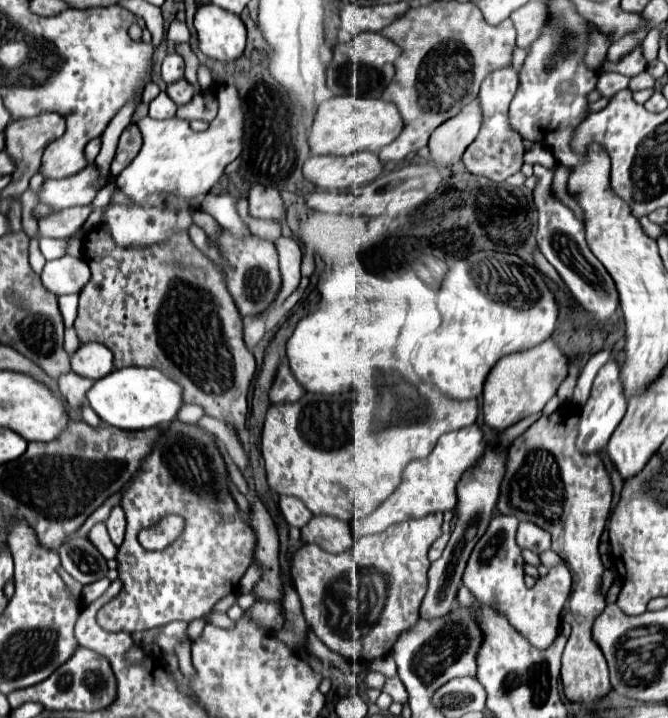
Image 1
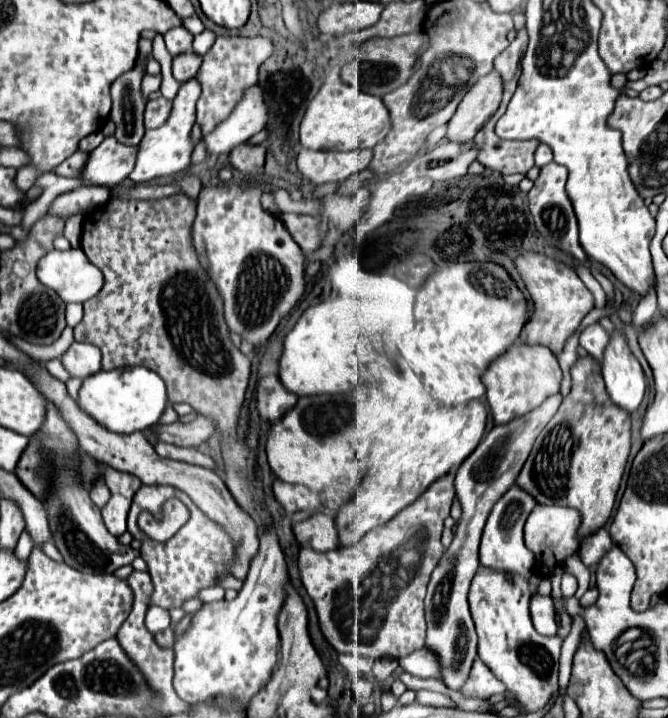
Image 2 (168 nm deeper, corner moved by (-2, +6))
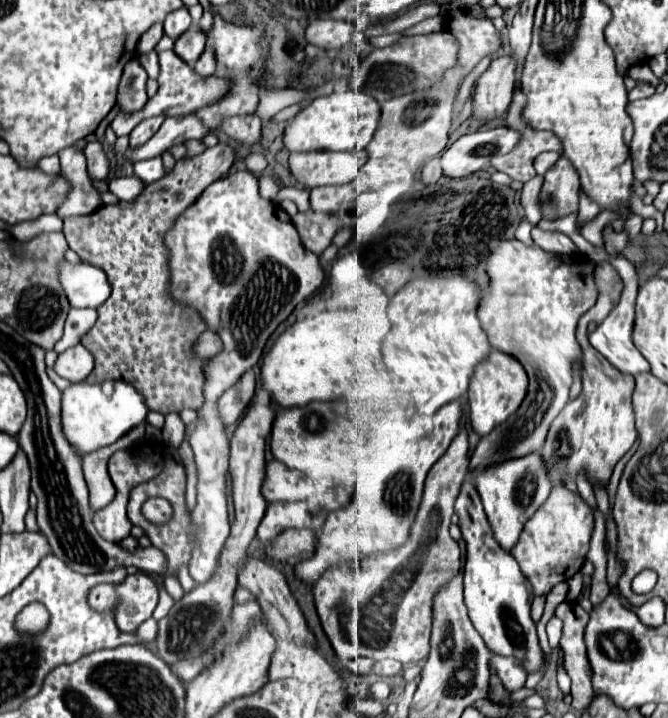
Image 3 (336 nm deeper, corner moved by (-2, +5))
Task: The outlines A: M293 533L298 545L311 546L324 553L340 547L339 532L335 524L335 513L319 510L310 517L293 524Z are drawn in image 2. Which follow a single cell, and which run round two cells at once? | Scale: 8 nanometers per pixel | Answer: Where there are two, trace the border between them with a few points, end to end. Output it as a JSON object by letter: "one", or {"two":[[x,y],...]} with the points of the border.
{"A":"one"}

